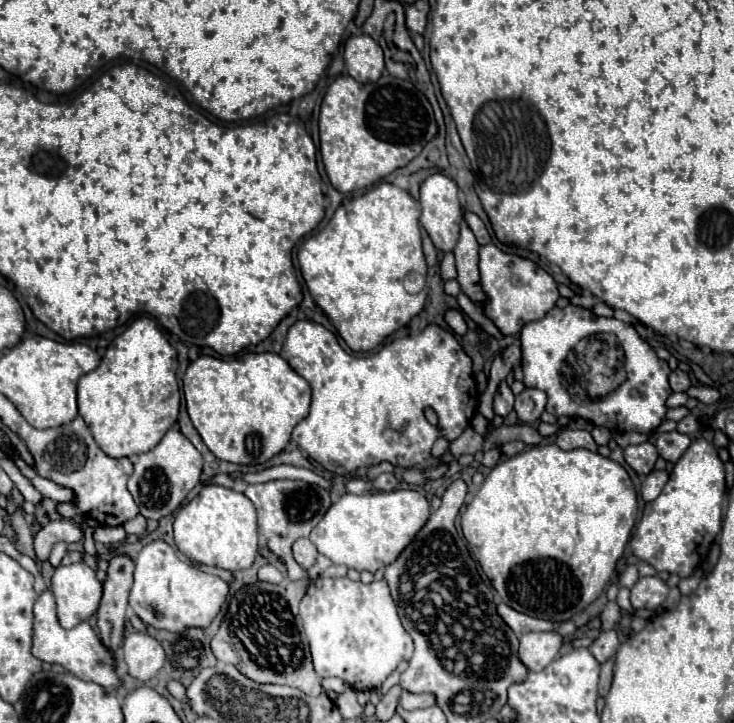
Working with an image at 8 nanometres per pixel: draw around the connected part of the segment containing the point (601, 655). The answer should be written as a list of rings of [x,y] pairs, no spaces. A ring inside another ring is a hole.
[[[615,629],[601,633],[597,639],[593,639],[593,643],[589,645],[589,653],[599,661],[605,663],[607,659],[611,659],[617,653],[619,647],[619,635],[615,633]]]

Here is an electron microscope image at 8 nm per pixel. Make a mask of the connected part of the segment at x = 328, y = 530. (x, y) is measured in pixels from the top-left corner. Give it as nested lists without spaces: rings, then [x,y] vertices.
[[[395,489],[389,493],[347,493],[335,501],[321,523],[311,531],[309,539],[315,543],[317,551],[329,557],[337,565],[345,565],[361,571],[379,571],[391,561],[395,561],[405,545],[425,527],[429,521],[431,507],[427,499],[413,489]]]

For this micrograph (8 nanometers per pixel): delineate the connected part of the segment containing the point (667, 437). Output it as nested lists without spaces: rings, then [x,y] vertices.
[[[679,431],[659,433],[657,441],[655,441],[659,455],[665,461],[671,461],[671,463],[675,463],[685,453],[685,449],[689,447],[689,443],[691,443],[691,439],[687,435],[683,435],[683,433],[679,433]]]

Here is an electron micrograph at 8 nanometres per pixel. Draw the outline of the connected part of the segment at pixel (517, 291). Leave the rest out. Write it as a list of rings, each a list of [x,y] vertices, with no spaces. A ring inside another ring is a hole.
[[[493,243],[479,249],[479,273],[483,291],[489,295],[483,311],[503,335],[517,335],[529,321],[545,317],[545,313],[553,309],[555,301],[559,299],[557,283],[547,271],[529,259],[497,249]],[[511,279],[519,279],[519,285],[513,285]]]

